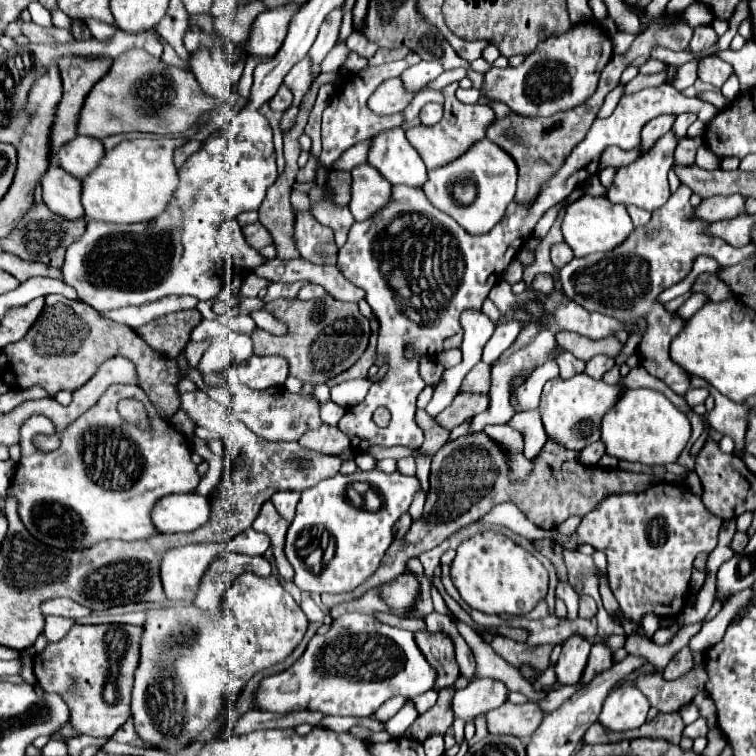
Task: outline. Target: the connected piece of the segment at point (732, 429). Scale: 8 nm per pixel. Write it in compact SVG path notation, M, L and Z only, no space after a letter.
M707 385L707 389L715 399L715 409L707 417L709 425L719 433L729 433L737 441L737 451L743 451L747 407L743 403L729 401L729 397L721 397L721 393L717 393L711 385Z

